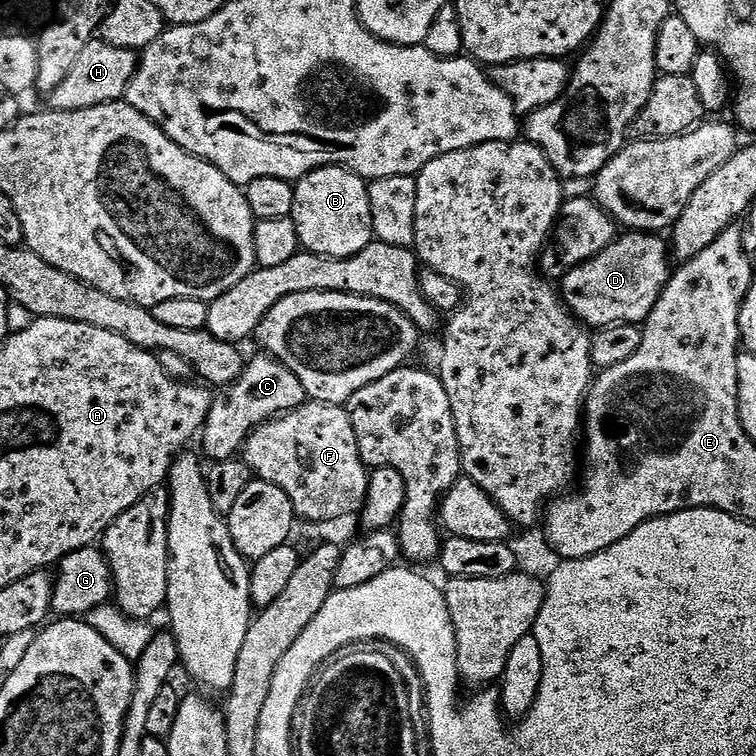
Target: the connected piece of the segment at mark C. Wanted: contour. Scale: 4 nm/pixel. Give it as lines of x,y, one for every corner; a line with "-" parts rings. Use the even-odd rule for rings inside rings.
259,355
245,363
244,371
233,384
217,391
212,397
210,414
206,414
206,422
198,436
199,443
204,443
203,455
208,455
209,461
237,459
255,428
261,428
267,420
274,420
309,403
306,386
298,382
298,374
294,374
294,370
273,356

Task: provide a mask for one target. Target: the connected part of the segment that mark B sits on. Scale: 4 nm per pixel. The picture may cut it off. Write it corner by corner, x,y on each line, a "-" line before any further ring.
339,166
316,168
295,181
294,210
290,219
298,230
298,242
301,249
305,252
313,252
315,256
345,260
362,250
366,250
366,246
374,243
368,185
369,181
359,176
357,172
351,172
348,168

